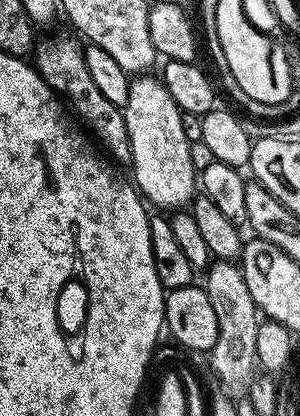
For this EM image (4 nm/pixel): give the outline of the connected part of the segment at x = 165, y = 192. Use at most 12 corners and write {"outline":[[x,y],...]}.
{"outline":[[158,77],[122,107],[134,185],[174,212],[197,193],[183,111]]}

